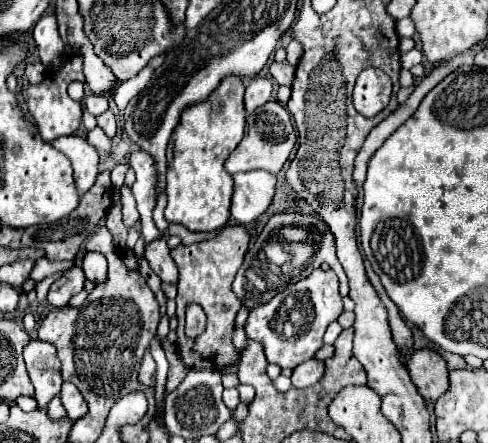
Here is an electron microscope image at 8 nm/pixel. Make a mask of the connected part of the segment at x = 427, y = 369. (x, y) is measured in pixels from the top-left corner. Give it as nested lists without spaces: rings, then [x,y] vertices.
[[[431,348],[411,352],[407,358],[407,368],[413,384],[425,400],[437,400],[449,388],[449,372],[445,360]]]

